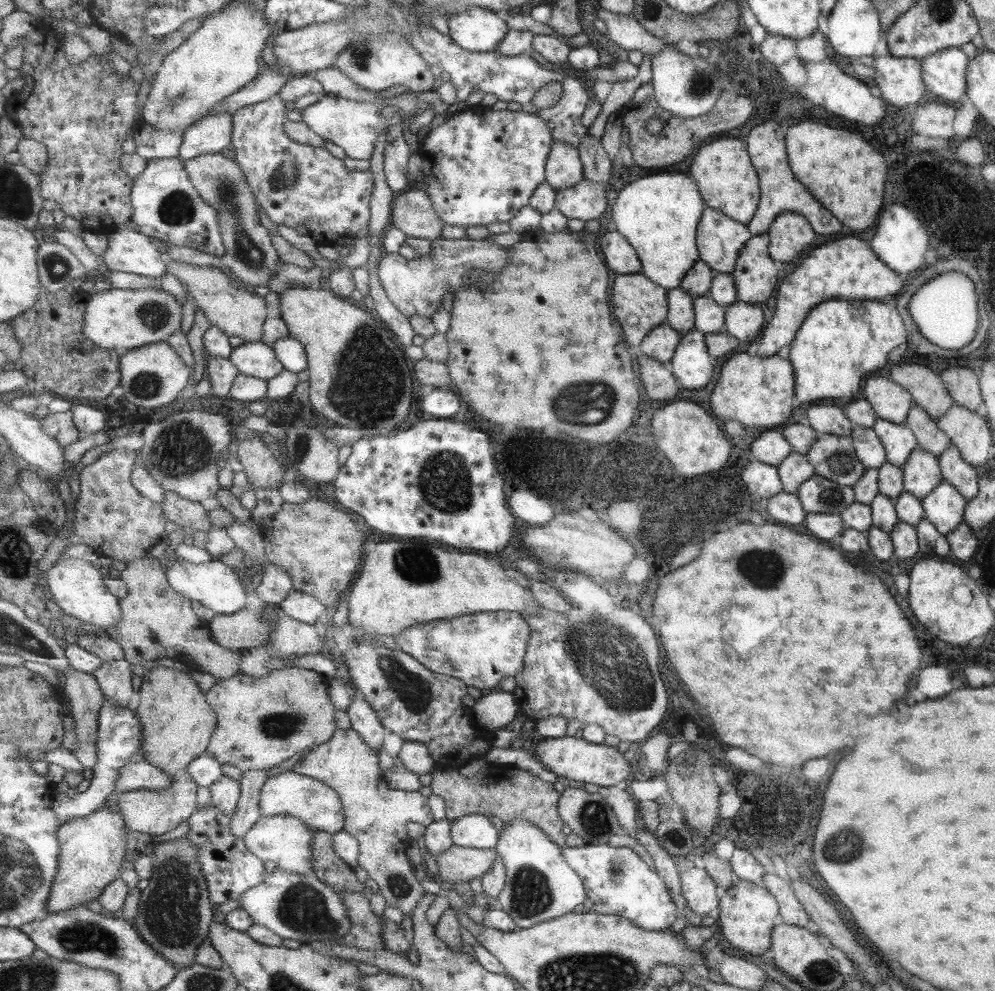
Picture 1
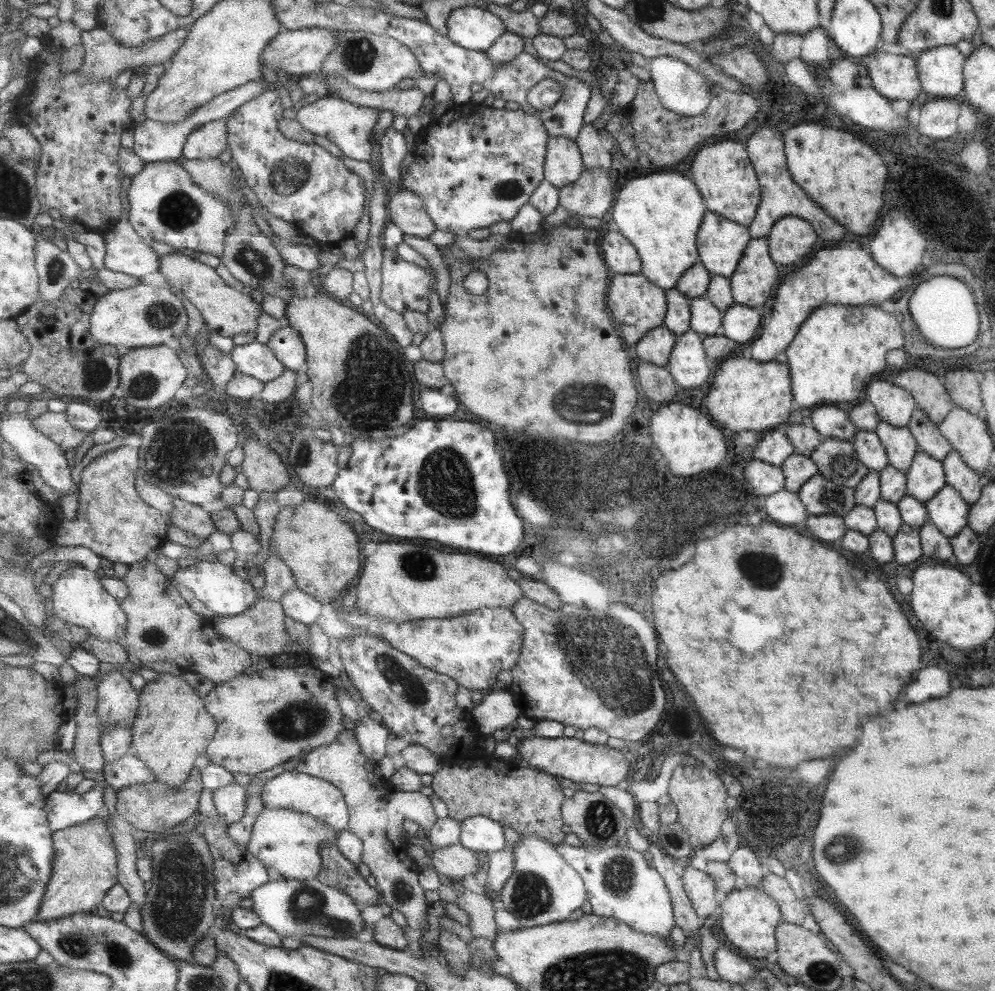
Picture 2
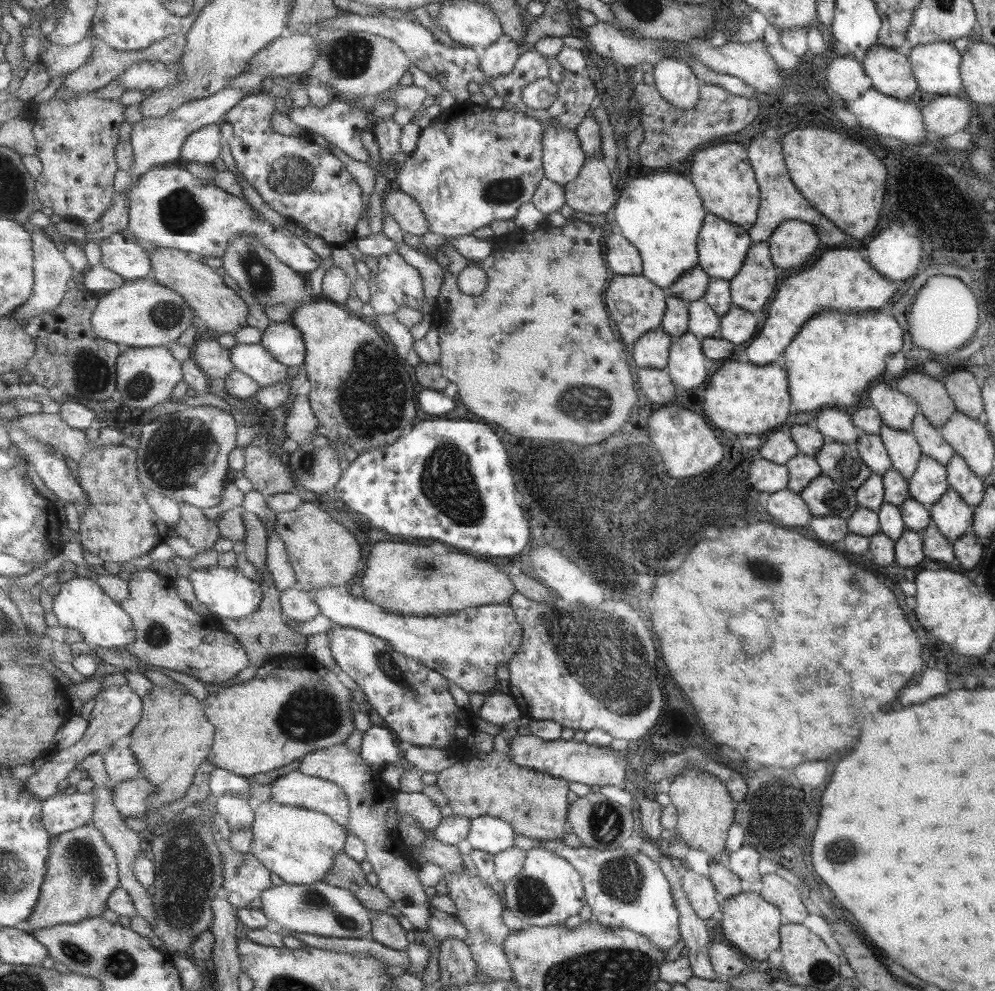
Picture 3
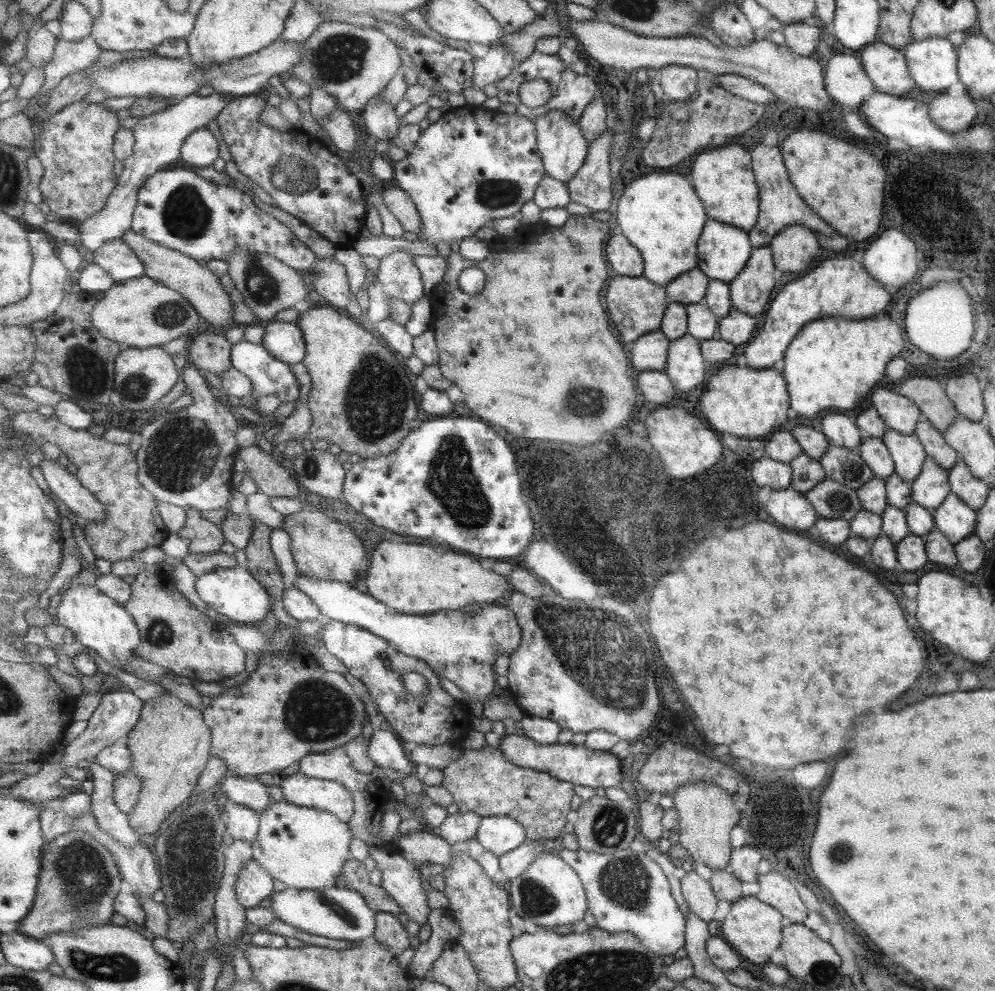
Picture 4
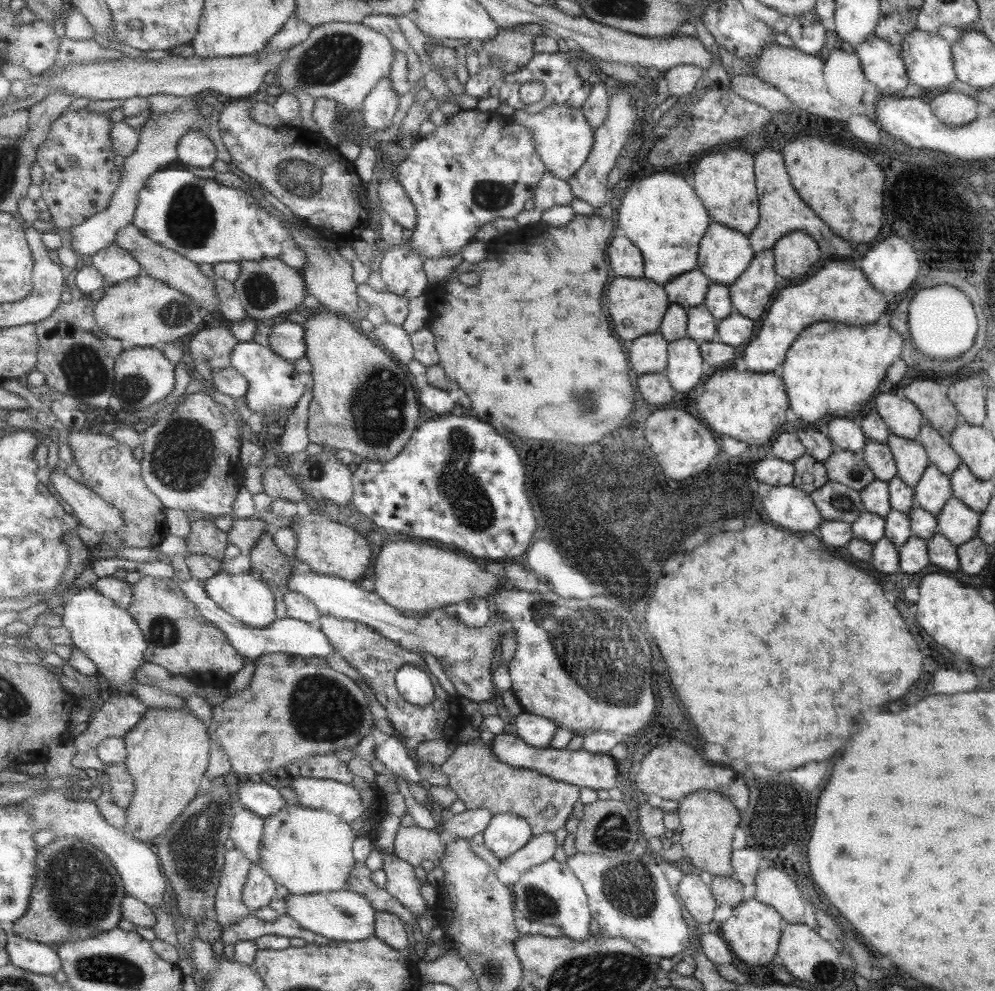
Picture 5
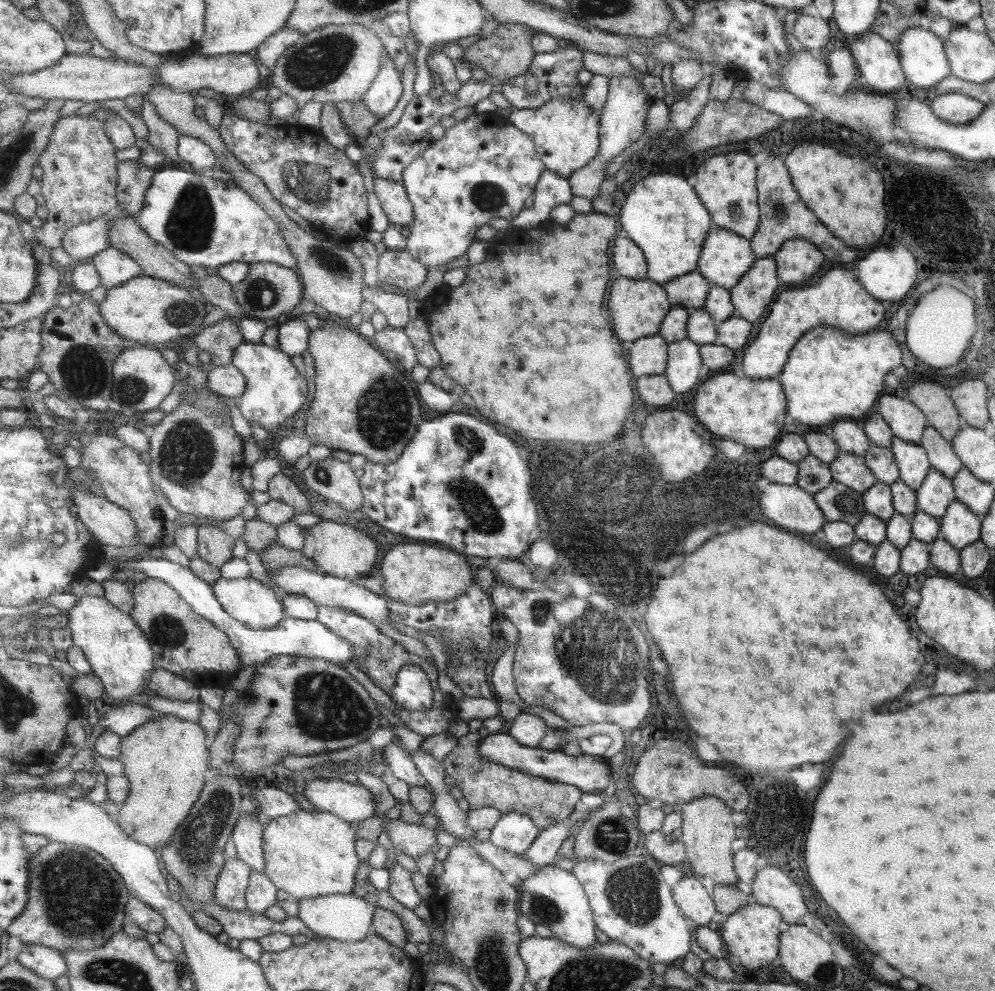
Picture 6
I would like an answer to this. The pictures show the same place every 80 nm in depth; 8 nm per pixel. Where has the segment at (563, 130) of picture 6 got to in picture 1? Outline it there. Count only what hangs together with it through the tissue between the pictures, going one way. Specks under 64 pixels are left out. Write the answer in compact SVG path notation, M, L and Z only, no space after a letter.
M556 141L547 163L546 181L555 190L563 191L565 188L577 186L583 179L585 179L584 164L579 148Z

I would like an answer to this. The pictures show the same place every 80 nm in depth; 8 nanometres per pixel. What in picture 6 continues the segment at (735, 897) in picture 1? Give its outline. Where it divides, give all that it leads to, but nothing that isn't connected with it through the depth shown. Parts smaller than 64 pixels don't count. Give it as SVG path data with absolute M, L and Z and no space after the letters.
M756 902L748 903L732 912L725 922L719 924L721 940L723 941L727 956L739 959L741 966L746 968L759 968L759 966L769 965L771 960L777 958L777 940L779 936L779 926L781 917L776 908L760 905Z

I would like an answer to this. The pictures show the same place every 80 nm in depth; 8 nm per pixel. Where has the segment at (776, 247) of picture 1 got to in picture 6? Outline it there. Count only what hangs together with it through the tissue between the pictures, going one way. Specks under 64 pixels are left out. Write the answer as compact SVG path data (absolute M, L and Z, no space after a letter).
M801 238L787 240L773 255L778 264L778 278L786 287L805 282L805 276L811 278L825 260L815 244Z

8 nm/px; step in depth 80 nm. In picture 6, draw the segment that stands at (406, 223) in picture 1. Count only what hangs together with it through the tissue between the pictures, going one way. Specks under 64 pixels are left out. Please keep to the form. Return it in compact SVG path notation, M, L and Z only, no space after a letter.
M376 177L375 184L377 196L390 222L410 228L415 221L415 210L404 182Z

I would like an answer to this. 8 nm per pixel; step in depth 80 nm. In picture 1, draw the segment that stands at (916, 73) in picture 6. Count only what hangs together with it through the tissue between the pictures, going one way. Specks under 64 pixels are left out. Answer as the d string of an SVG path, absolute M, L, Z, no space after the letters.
M947 48L938 54L926 56L921 60L922 72L927 88L935 96L939 96L942 103L958 105L959 98L966 94L966 75L968 60L960 48Z

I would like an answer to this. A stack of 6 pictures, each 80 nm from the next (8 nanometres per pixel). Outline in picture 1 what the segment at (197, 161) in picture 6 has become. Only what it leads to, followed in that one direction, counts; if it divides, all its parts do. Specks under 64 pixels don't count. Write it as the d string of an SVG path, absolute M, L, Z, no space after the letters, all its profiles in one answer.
M222 112L203 117L184 131L178 156L187 161L219 153L232 143L233 135L234 113Z

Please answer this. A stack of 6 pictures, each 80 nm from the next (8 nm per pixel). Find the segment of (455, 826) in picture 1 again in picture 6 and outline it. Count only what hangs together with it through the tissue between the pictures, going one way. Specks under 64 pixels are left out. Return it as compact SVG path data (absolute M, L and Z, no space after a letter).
M521 812L504 814L492 829L489 840L495 847L521 856L533 846L541 832L533 817Z

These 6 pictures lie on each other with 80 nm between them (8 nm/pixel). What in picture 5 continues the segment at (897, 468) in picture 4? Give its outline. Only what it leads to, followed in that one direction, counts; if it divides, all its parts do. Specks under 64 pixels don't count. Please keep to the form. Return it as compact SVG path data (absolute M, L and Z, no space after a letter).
M890 433L885 444L890 447L890 451L893 453L894 463L897 465L897 476L907 486L913 488L929 464L926 449L917 439L907 439L895 436L893 433Z

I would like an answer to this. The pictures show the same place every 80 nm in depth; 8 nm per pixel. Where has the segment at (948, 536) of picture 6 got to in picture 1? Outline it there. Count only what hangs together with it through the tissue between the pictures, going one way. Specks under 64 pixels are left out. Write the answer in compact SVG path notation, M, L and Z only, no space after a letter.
M942 481L921 499L924 518L945 536L962 521L966 501L954 485Z

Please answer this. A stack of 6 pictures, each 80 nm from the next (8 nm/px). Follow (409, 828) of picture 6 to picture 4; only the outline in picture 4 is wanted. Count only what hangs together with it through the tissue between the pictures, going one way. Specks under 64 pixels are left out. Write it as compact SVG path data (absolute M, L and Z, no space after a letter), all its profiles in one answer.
M426 827L403 836L396 843L399 854L418 867L427 863L449 866L454 861L452 845L441 836L433 836Z

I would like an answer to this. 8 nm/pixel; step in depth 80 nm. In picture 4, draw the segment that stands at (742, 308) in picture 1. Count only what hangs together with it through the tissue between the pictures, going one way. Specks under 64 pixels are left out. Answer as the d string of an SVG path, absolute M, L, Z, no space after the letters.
M731 307L727 316L719 319L719 337L733 346L747 342L754 334L756 319Z

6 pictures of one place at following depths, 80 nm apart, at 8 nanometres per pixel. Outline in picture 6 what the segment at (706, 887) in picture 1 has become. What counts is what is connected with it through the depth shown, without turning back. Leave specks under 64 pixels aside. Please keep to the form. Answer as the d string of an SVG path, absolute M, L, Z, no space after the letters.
M683 876L673 885L672 891L674 903L695 925L705 926L715 914L713 898L707 896L705 888L697 882L697 879Z

